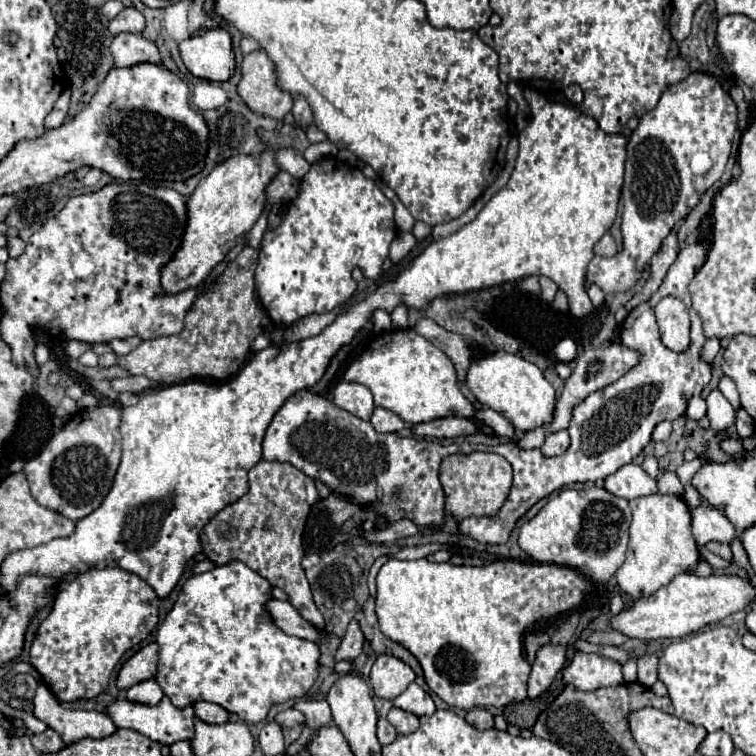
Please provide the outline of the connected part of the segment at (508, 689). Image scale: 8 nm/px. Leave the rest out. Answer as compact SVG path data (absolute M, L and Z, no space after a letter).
M389 559L377 573L375 613L381 633L409 649L425 671L427 685L451 707L505 707L527 697L529 663L523 657L523 635L537 621L557 617L583 603L593 591L591 583L575 569L549 563L519 563L497 560L485 567L457 567L451 563L433 563L427 559L399 561Z

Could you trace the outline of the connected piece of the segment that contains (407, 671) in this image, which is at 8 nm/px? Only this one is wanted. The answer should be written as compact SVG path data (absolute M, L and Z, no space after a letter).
M379 655L371 667L371 689L381 699L395 699L409 683L415 681L415 673L409 665L393 655Z

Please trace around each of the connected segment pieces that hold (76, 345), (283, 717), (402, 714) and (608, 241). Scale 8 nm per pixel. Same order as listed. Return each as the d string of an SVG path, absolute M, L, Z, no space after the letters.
M67 341L67 357L71 357L71 359L79 359L87 349L89 349L89 345L85 345L81 341Z
M285 709L285 711L277 713L275 723L279 723L281 727L295 727L295 725L303 725L305 723L305 717L297 709Z
M391 707L387 719L391 721L391 725L397 729L399 735L409 735L413 733L417 727L419 727L419 717L413 715L413 713L407 713L403 709L397 709L397 707Z
M607 233L607 235L603 235L603 237L601 237L601 241L597 241L597 243L595 243L593 253L595 253L595 255L603 255L603 257L613 257L613 255L617 253L617 245L615 245L613 237L611 237L609 233Z

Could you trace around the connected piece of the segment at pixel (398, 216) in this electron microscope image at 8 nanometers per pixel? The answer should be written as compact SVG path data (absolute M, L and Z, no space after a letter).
M401 201L395 203L395 223L397 223L397 227L401 231L411 231L413 229L413 223L415 223L413 215L407 211L407 207Z

